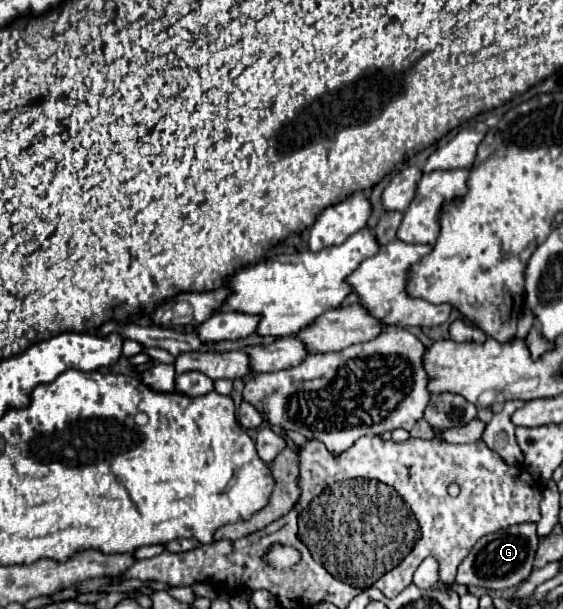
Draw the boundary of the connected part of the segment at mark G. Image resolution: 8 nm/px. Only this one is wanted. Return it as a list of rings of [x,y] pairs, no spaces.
[[[533,522],[515,524],[507,530],[487,534],[477,540],[469,556],[457,568],[457,584],[481,586],[487,590],[509,590],[519,586],[533,570],[533,558],[537,552],[537,532]]]

